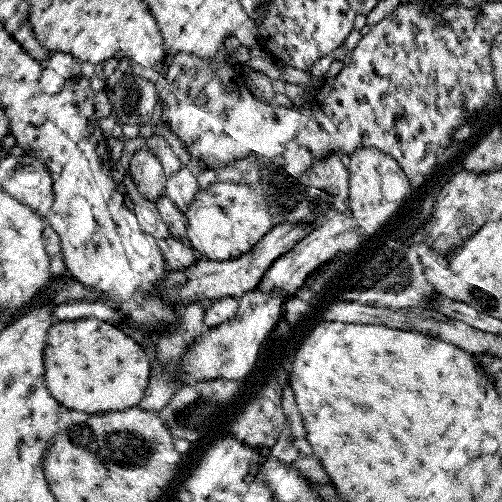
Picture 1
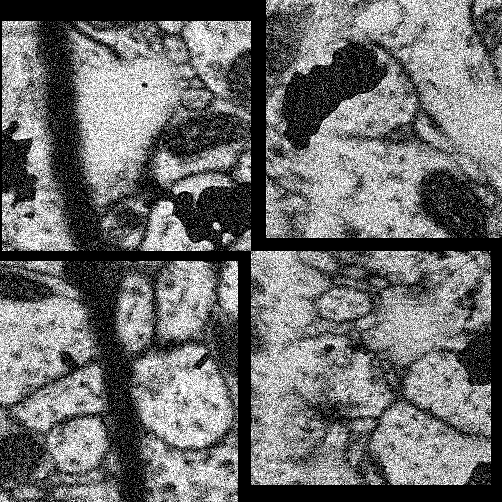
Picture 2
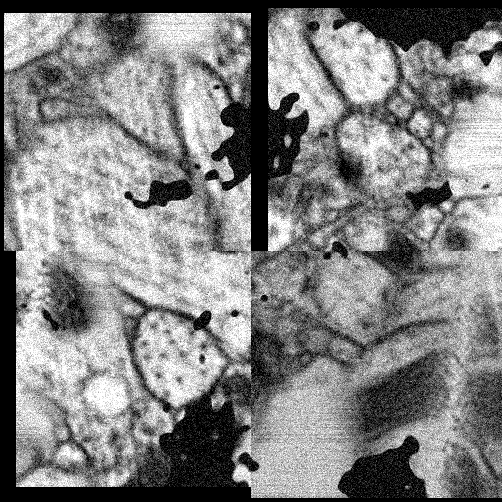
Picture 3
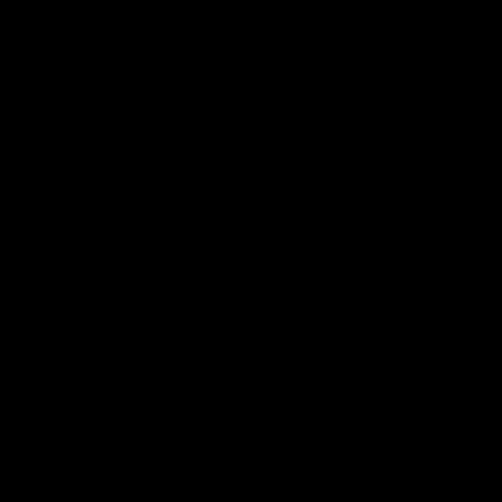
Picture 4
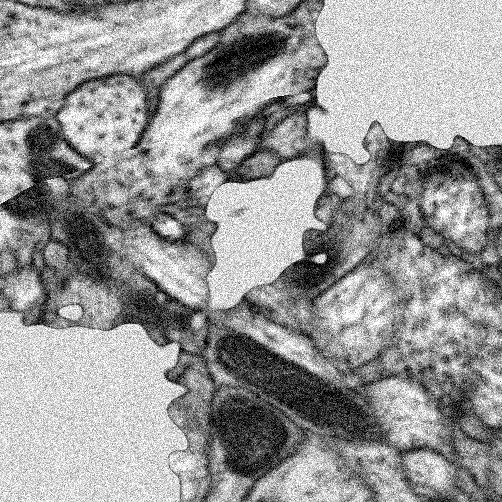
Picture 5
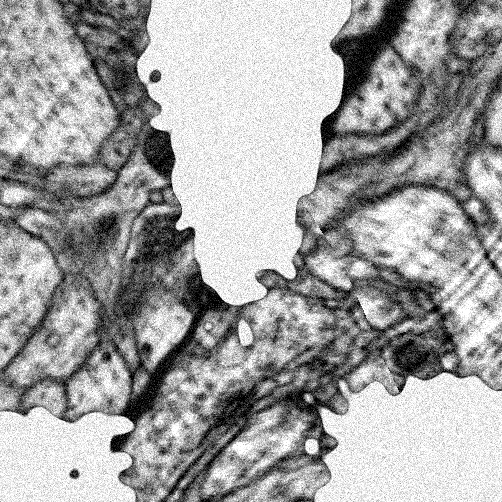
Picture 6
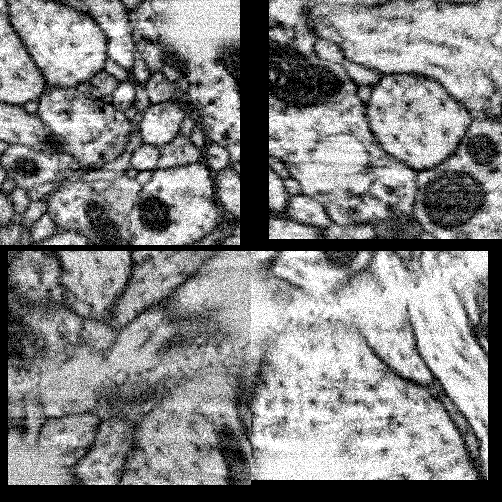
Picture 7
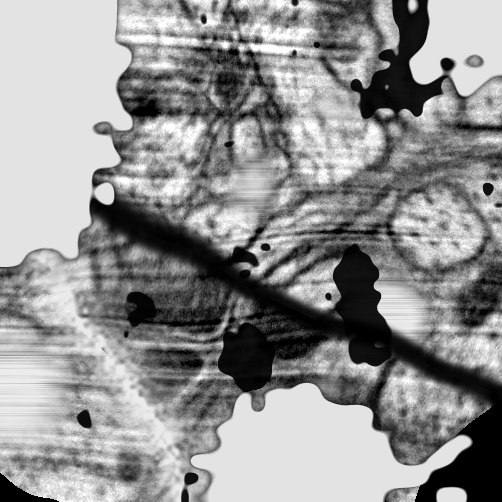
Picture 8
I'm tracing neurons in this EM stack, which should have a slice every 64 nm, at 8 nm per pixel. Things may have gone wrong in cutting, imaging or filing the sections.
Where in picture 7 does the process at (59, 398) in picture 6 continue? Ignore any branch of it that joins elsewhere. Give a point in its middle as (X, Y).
(62, 444)

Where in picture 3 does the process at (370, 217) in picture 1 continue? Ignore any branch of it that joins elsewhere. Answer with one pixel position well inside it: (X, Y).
(356, 292)

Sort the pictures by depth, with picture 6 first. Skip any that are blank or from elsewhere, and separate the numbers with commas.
6, 8, 1, 5, 2, 3, 7

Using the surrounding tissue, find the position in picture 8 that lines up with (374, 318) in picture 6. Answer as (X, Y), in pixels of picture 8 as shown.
(238, 134)

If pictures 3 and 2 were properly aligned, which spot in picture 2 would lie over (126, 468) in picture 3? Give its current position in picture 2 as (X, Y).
(221, 153)

